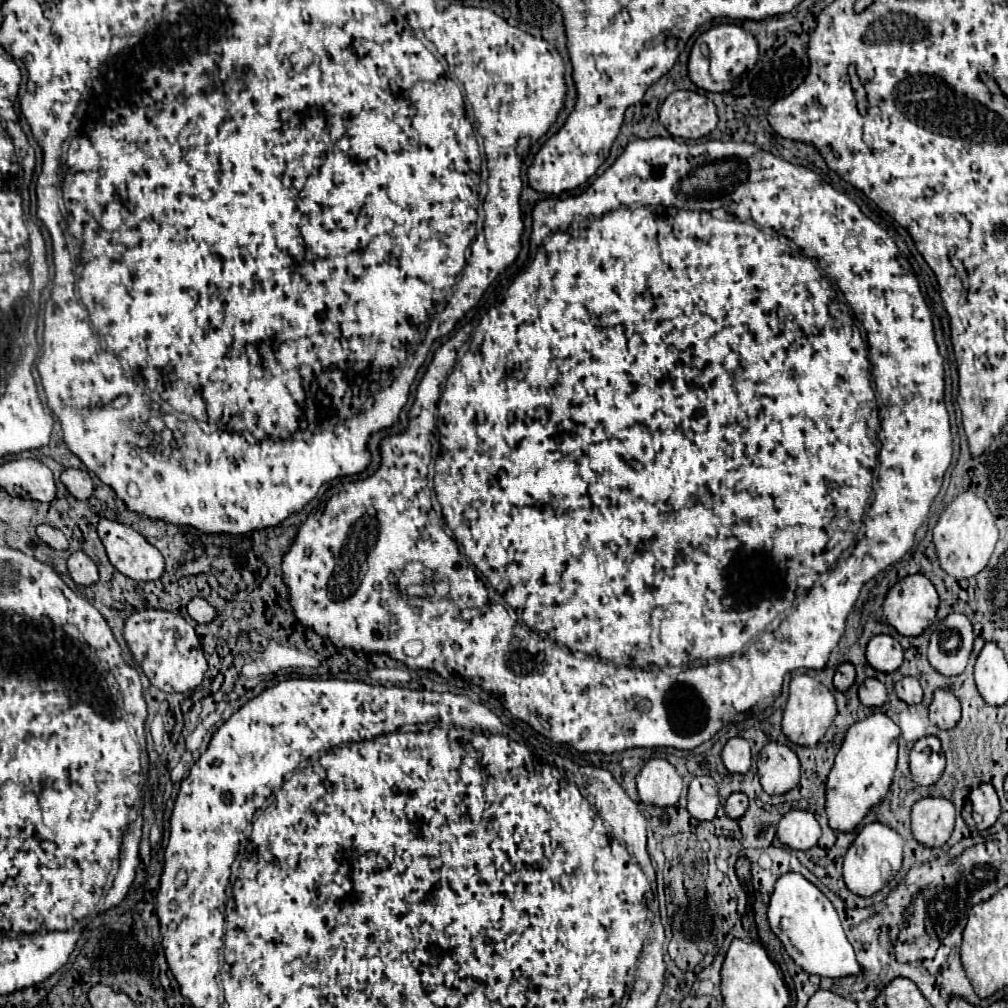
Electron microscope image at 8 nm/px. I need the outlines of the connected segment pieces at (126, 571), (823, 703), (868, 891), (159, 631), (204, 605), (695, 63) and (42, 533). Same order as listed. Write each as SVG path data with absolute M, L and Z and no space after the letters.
M100 520L98 536L114 568L132 580L158 580L164 572L164 556L134 528L112 520Z
M796 674L790 682L788 706L786 706L784 718L782 718L784 736L798 746L816 746L816 742L820 742L820 738L826 734L826 730L834 722L834 718L836 718L836 700L834 700L832 692L818 680L806 676L806 674Z
M872 822L872 824L866 824L856 840L852 842L852 846L848 848L846 856L844 856L844 882L848 886L850 892L854 892L856 896L874 896L876 892L880 892L886 882L882 880L882 874L880 874L880 866L882 862L890 862L894 874L900 870L902 866L902 846L904 846L904 840L900 838L900 834L880 822Z
M154 608L134 612L126 620L124 638L136 662L140 664L140 668L156 688L164 692L188 692L204 680L208 662L204 658L202 644L194 628L182 616L168 610L154 610Z
M194 598L188 604L188 614L192 620L196 620L198 624L210 624L216 618L216 610L214 606L210 606L204 598Z
M718 24L696 38L688 58L688 76L702 90L726 92L734 86L734 80L742 72L750 70L756 64L756 60L758 60L758 44L750 32L742 30L736 24Z
M40 524L40 526L36 528L36 532L38 532L38 536L40 536L50 548L54 548L54 550L66 550L66 548L68 548L68 540L66 540L66 536L62 534L62 530L58 530L58 528L54 528L54 526L48 526L48 524Z

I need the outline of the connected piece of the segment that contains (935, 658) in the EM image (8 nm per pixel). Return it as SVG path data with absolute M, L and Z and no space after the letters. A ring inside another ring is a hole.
M948 614L930 636L928 662L942 676L958 676L968 666L972 644L970 620L964 614Z

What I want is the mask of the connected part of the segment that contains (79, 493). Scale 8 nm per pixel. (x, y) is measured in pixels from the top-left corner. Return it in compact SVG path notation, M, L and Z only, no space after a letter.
M68 468L62 472L62 482L68 488L68 492L76 498L76 500L88 500L94 492L94 484L92 478L86 470L76 470L76 468Z

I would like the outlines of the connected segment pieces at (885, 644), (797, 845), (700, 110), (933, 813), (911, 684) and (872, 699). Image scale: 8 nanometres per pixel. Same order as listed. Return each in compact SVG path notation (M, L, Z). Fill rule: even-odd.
M878 634L868 642L866 648L868 664L878 672L896 672L904 660L904 648L898 640L886 634Z
M792 810L778 822L776 836L792 850L810 850L820 838L820 824L810 812Z
M676 90L660 108L660 124L678 138L698 140L708 136L716 124L718 114L712 100L700 92Z
M922 798L912 808L912 836L928 846L944 846L954 830L954 806L946 798Z
M902 678L896 682L896 694L900 700L904 700L906 704L920 704L922 702L922 688L920 682L916 678Z
M868 678L860 690L858 690L858 696L860 696L860 702L864 706L870 706L870 708L880 708L886 700L888 700L888 692L886 692L886 686L876 680L876 678Z

